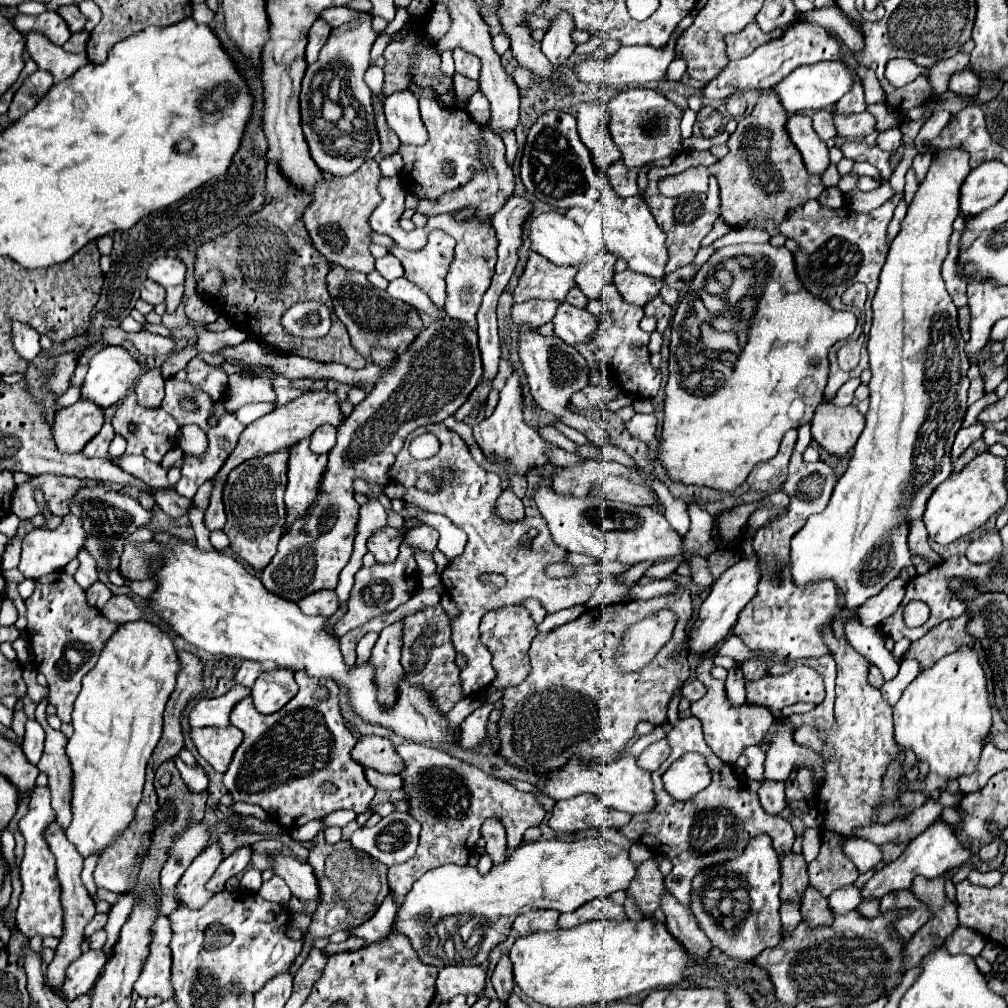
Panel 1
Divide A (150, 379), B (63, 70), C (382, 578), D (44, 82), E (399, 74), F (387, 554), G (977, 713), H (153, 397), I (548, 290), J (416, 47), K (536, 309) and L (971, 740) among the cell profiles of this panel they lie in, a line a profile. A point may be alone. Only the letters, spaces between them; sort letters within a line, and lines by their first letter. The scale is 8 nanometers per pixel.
A H
B
C
D
E J
F
G L
I
K

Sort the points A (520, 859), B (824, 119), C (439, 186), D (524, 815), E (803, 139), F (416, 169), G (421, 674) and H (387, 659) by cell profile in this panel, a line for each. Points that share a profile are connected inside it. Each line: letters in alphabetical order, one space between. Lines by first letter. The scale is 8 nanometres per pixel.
A
B
C F
D
E
G
H

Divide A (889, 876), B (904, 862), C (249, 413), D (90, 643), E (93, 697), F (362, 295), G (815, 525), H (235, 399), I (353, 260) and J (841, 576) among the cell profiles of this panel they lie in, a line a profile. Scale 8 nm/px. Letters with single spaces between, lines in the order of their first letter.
A B
C
D
E
F
G J
H
I

